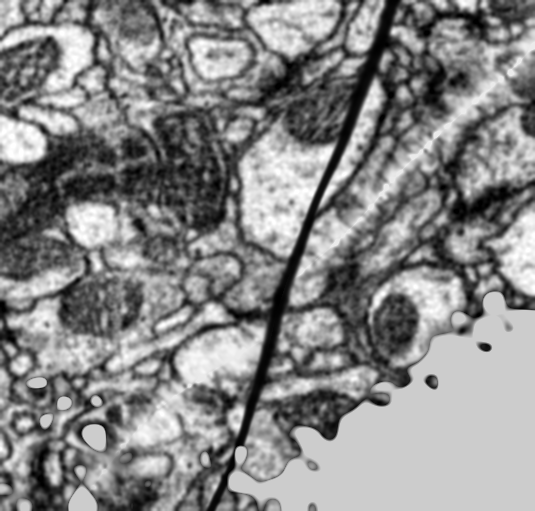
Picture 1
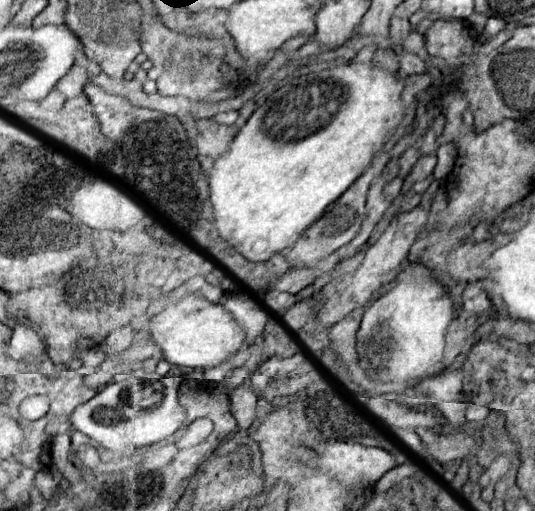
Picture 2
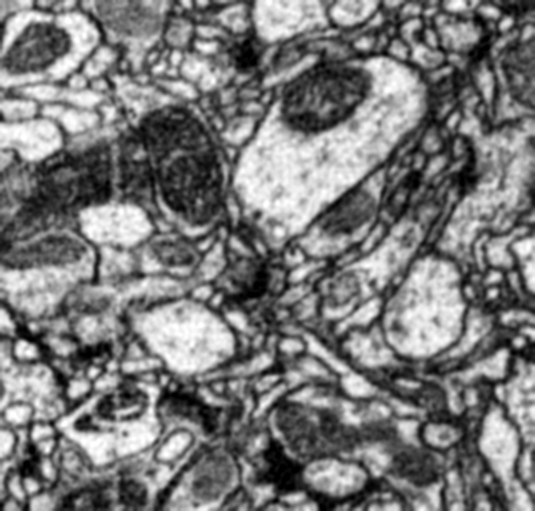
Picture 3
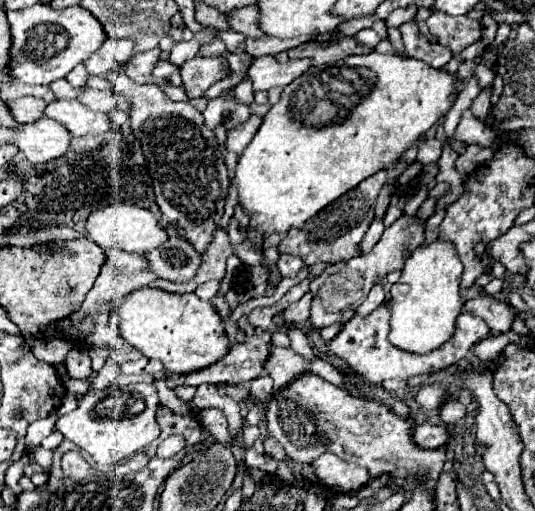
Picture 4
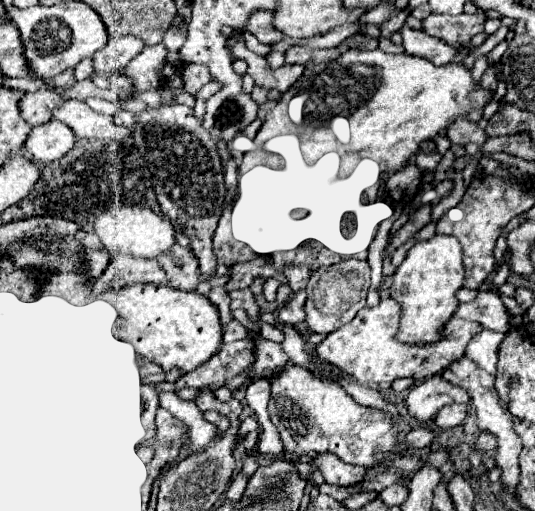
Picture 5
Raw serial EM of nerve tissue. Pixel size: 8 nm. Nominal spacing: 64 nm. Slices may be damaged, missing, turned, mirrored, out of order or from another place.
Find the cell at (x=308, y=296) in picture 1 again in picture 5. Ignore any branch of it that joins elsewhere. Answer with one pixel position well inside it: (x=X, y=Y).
(x=291, y=315)

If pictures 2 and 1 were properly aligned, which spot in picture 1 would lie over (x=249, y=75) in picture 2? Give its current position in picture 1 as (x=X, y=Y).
(x=279, y=76)

